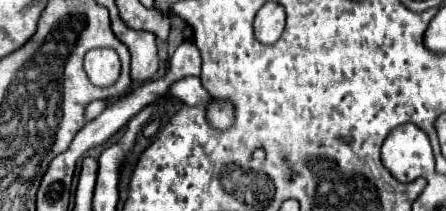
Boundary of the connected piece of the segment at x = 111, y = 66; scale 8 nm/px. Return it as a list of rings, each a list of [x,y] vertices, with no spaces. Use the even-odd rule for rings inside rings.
[[[91,49],[85,57],[85,71],[93,85],[111,87],[121,75],[121,61],[113,49]]]

